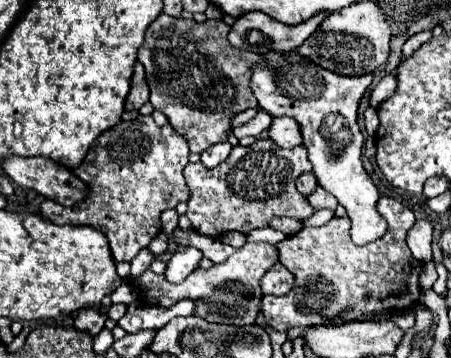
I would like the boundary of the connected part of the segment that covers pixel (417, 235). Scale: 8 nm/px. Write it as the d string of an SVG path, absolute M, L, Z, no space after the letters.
M417 220L407 234L407 246L413 258L423 264L431 262L431 232L433 226L427 220Z

